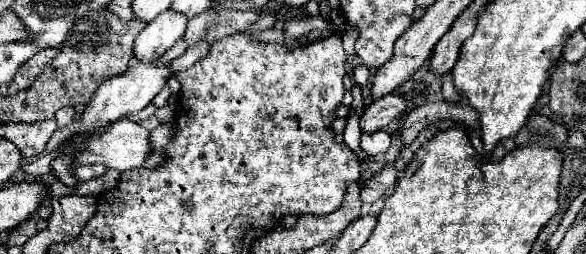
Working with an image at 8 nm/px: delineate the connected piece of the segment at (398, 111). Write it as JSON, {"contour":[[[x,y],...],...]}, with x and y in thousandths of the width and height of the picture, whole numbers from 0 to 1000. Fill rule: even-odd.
{"contour":[[[659,370],[655,386],[635,402],[625,441],[618,449],[618,472],[614,472],[614,512],[618,520],[642,520],[655,496],[662,496],[672,465],[686,457],[700,417],[700,394],[679,378],[679,370]]]}

